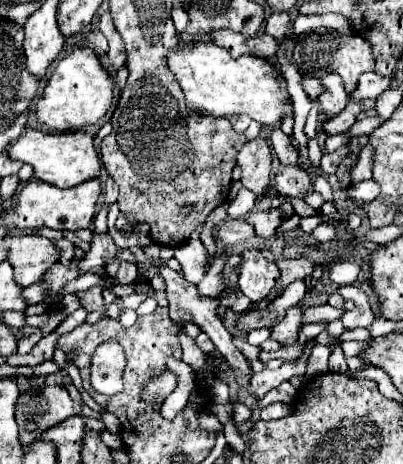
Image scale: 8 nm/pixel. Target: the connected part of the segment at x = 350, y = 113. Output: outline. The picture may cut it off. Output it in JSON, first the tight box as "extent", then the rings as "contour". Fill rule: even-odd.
{"extent":[323,100,375,136],"contour":[[[349,100],[347,108],[341,112],[341,116],[337,116],[337,118],[333,118],[331,122],[325,122],[325,124],[323,124],[323,132],[325,132],[327,136],[343,134],[343,132],[347,132],[347,130],[355,124],[357,114],[367,112],[367,110],[373,110],[373,108],[375,108],[375,102],[371,102],[371,100],[369,100],[369,104],[367,104],[367,100],[365,100],[365,106],[361,106],[361,102],[357,104],[357,102]]]}

